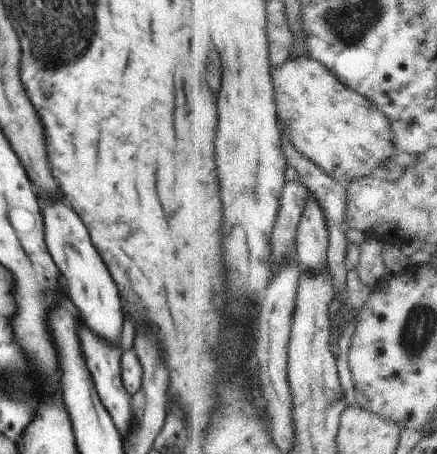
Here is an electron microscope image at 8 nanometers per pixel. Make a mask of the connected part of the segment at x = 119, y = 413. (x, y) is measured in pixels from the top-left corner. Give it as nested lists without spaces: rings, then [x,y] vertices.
[[[84,323],[78,325],[78,339],[80,339],[80,345],[82,345],[83,359],[85,360],[87,371],[91,373],[91,380],[96,388],[96,393],[102,405],[104,405],[114,420],[116,429],[121,437],[124,438],[133,426],[133,411],[131,408],[132,396],[126,391],[121,380],[121,355],[123,354],[123,349],[107,339],[100,339]]]

